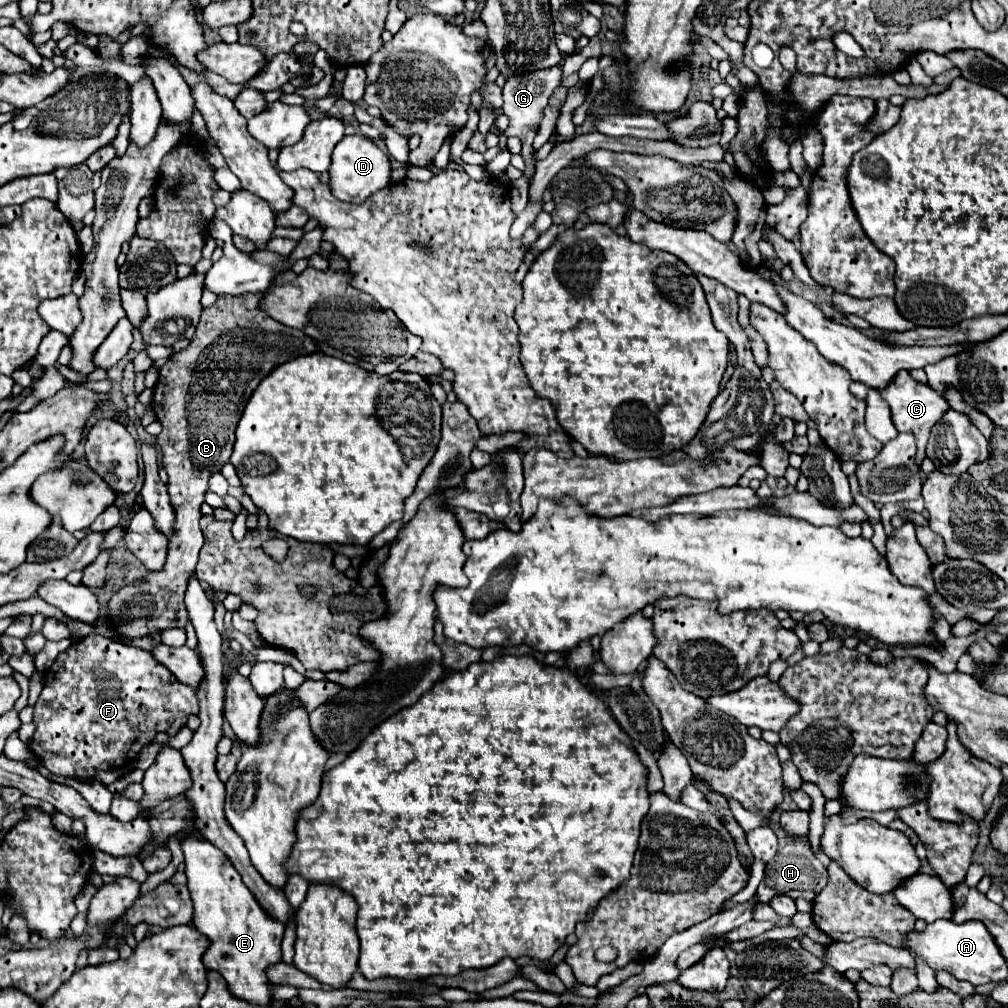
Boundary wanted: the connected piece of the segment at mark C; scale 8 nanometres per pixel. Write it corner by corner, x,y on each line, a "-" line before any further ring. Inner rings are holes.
907,371
897,373
897,377
889,383
889,387
885,387
885,391
881,391
881,397
891,407
893,423
895,423
897,431
915,435
915,439
917,439
917,465
921,465
921,461
925,459
925,445
931,435
931,429
949,411
949,403
945,401
945,397
941,393
933,391
929,385
913,381

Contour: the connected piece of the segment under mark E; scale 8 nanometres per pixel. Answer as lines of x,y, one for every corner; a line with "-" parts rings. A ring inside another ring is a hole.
191,829
189,839
185,839
181,849
185,853
187,887
195,907
193,925
211,941
211,947
203,955
205,967
209,971
217,971
225,979
231,995
237,995
237,999
269,1007
273,991
271,981
267,979
267,969
281,963
285,925
269,919
269,915
261,911
261,905
257,905
253,893
245,887
223,851
203,839
199,831

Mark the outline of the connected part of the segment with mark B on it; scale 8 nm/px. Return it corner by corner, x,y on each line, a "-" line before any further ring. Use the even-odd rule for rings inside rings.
245,293
245,295
219,295
219,299
203,309
201,321
195,329
195,335
191,337
191,343
187,349
173,353
169,361
163,365
159,371
159,381
157,381
157,391
153,393
151,407
163,425
163,433
157,437
155,447
163,453
163,467
169,475
169,499
175,509
175,525
173,525
173,535
169,541
169,551
167,551
167,561
165,567
159,573
149,573
143,579
137,579
133,585
125,585
119,589
107,605
107,621
115,627
115,633
119,639
137,639
137,637
147,637
153,633
159,633
169,627
185,627
187,623
187,609
183,603
183,595
187,589
189,579
195,573
199,549
203,545
203,533
199,529
199,519
201,519
201,503
203,503
203,493
209,487
209,475
213,471
219,471
223,463
229,461
233,443
235,443
235,427
243,415
245,403
257,389
257,385
281,363
287,363
295,357
311,355
319,351
317,343
305,335
299,329
289,329
281,325
279,321
271,319
261,307
259,301
263,299
261,293

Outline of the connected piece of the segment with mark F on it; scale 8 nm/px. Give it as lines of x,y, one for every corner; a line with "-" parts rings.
95,633
79,639
67,651
59,653
43,679
43,691
33,707
37,729
29,749
53,775
69,779
87,781
93,779
97,771
111,771
131,763
157,733
175,737
187,725
187,717
199,713
195,691
177,683
175,675
155,661
151,651

